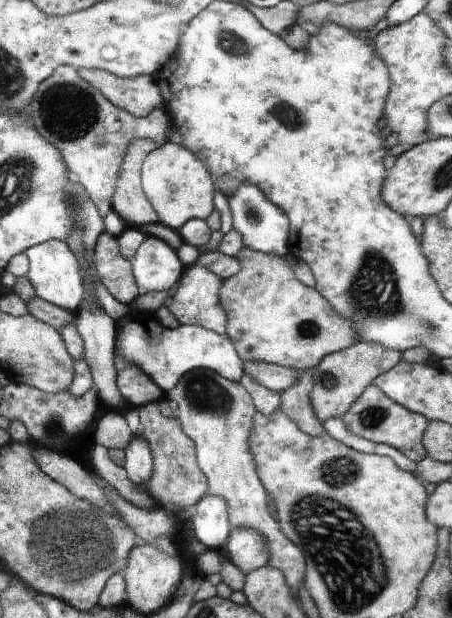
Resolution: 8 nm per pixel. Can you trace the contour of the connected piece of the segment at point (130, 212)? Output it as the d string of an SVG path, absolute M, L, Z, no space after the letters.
M133 139L120 166L120 178L112 196L112 208L128 227L160 222L156 209L145 196L140 179L140 169L145 157L159 146L154 140Z

